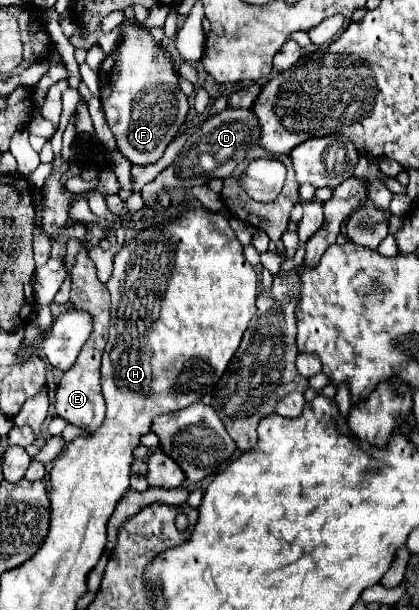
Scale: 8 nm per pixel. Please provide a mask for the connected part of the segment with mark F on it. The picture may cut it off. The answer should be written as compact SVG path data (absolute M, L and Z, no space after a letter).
M122 21L122 41L100 65L100 101L118 151L134 165L156 163L188 113L188 97L178 87L170 51L138 21Z

